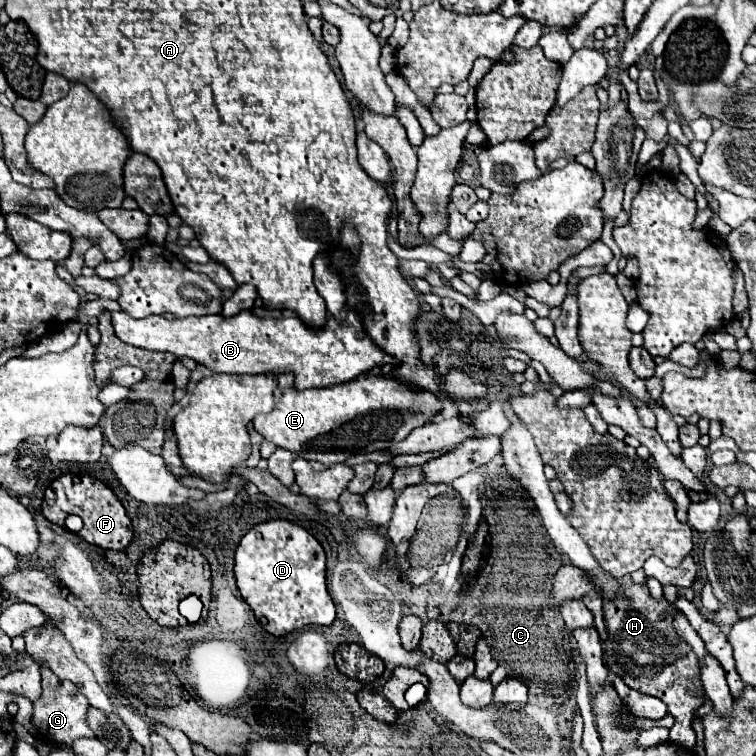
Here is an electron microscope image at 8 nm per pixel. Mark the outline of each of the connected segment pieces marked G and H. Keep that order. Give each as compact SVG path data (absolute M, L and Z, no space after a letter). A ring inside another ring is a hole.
M40 665L40 673L42 673L44 691L38 697L38 701L34 701L34 715L32 715L32 725L38 731L38 737L46 743L54 743L54 745L66 747L66 749L72 749L76 739L96 737L94 731L86 723L88 703L85 703L86 697L80 693L78 687L72 682L54 675L46 665Z
M622 583L622 589L626 589L630 597L634 597L634 605L604 605L608 615L608 639L604 641L606 665L614 675L620 675L628 687L644 695L662 699L670 715L676 719L674 727L669 730L669 740L686 749L693 749L696 745L696 733L692 728L692 717L706 697L695 654L690 653L690 649L686 649L682 641L678 641L674 629L670 629L674 605L668 605L664 599L654 601L646 585Z

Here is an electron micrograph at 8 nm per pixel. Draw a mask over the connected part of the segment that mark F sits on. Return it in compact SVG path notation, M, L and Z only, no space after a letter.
M62 475L50 483L46 489L44 501L42 501L42 513L48 521L64 527L64 519L68 515L78 515L84 521L84 527L80 529L80 537L86 539L92 545L98 545L102 549L114 549L114 551L124 551L132 537L132 521L126 515L126 509L118 501L118 497L98 479L90 475Z

